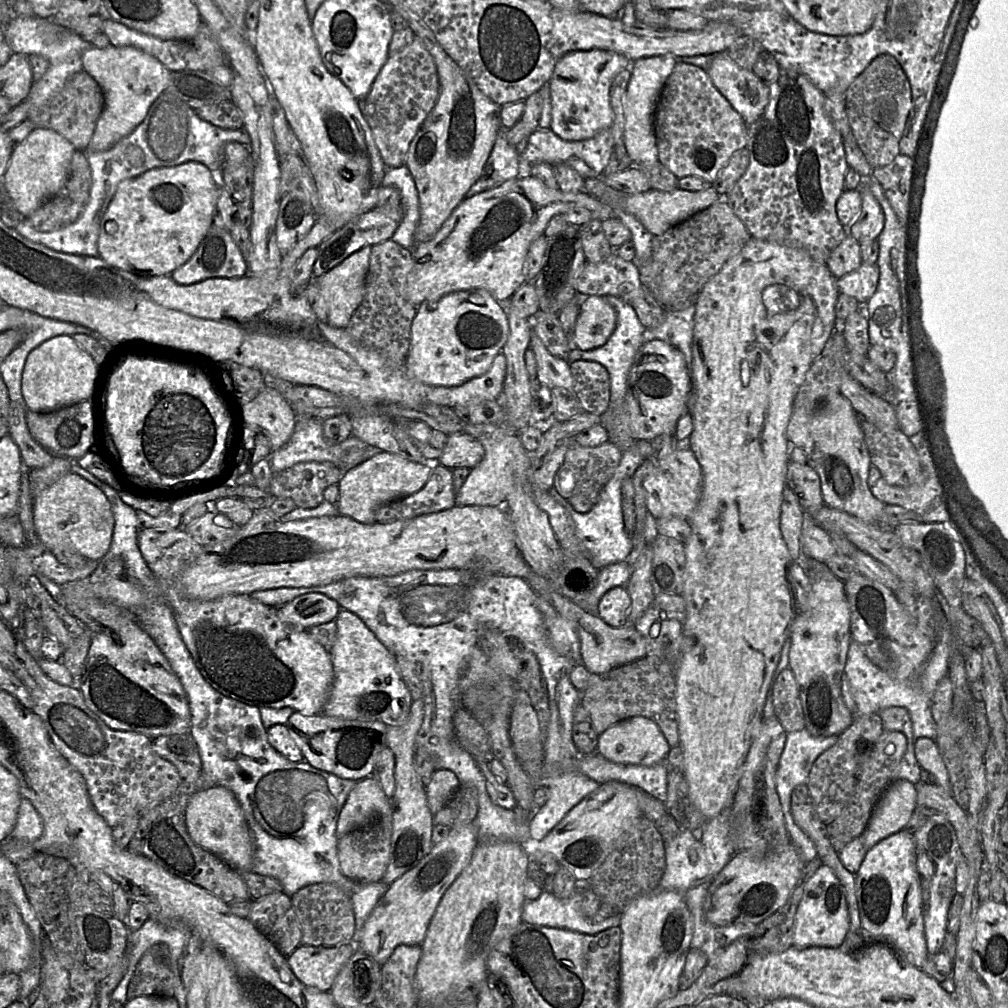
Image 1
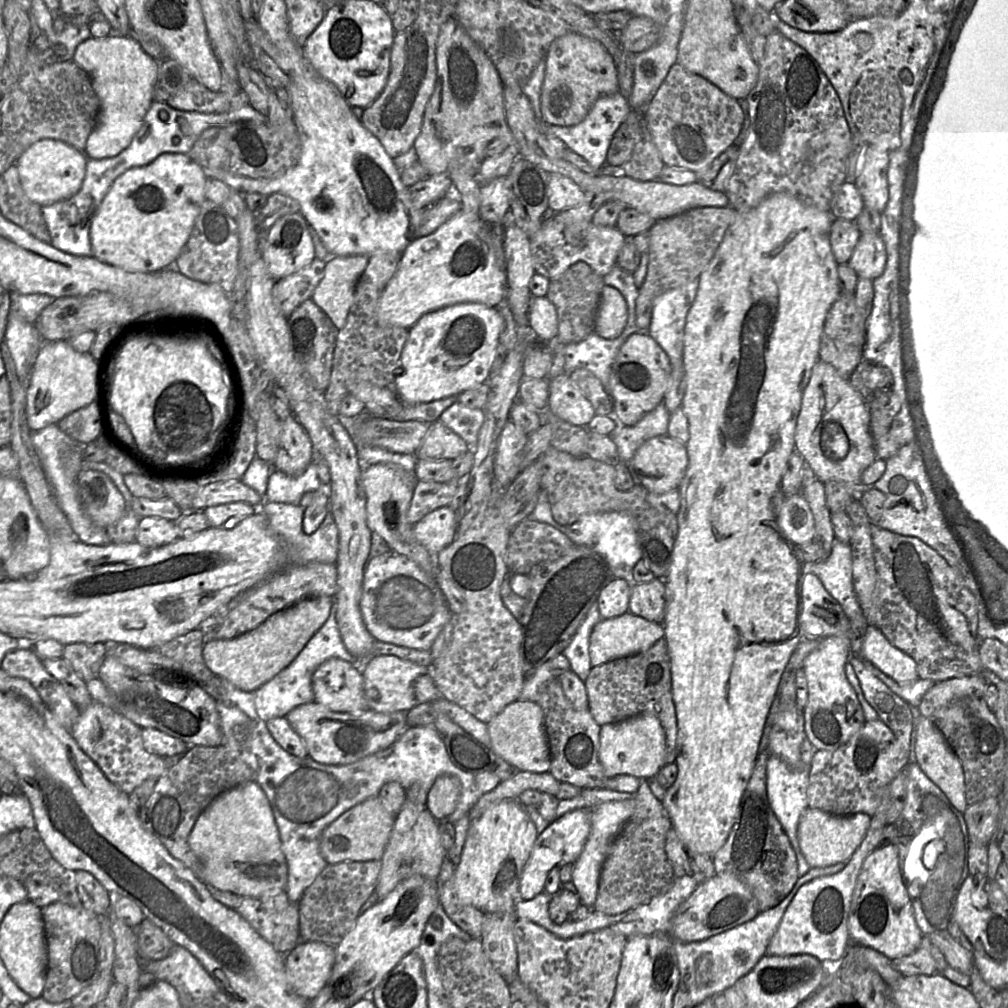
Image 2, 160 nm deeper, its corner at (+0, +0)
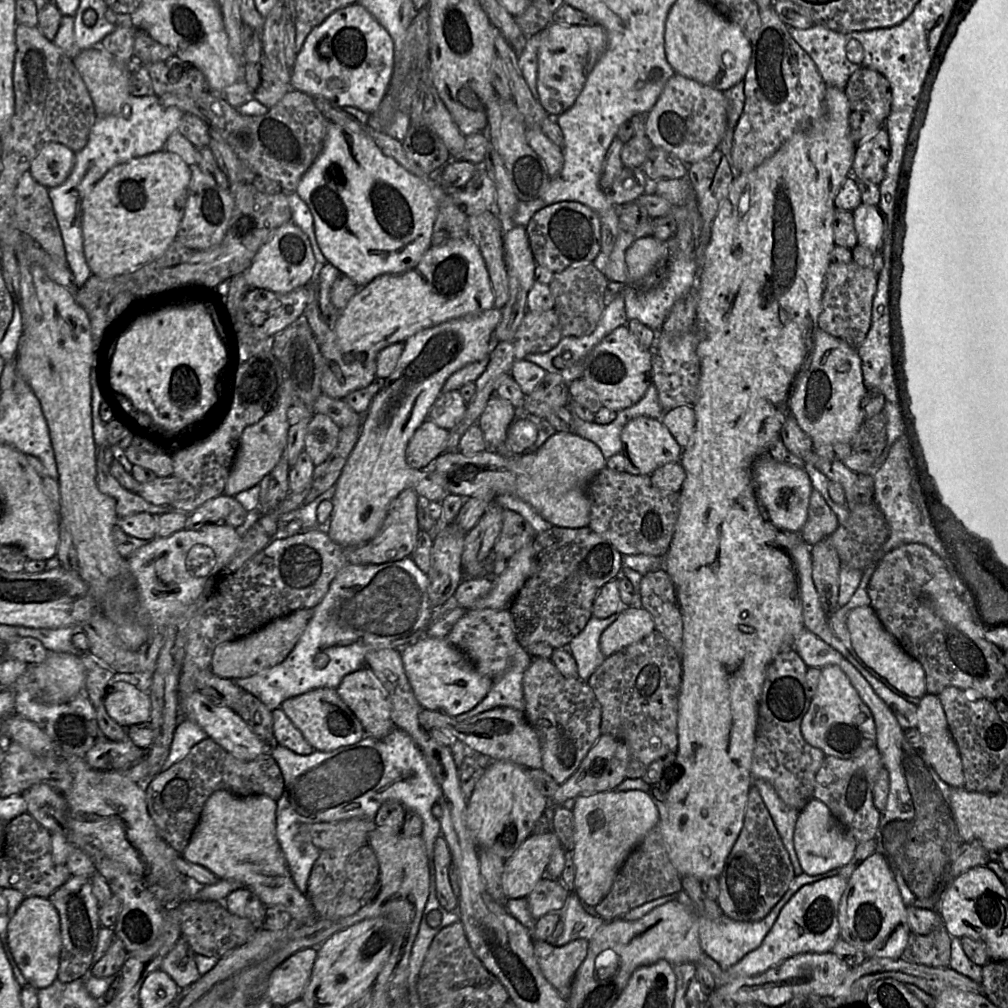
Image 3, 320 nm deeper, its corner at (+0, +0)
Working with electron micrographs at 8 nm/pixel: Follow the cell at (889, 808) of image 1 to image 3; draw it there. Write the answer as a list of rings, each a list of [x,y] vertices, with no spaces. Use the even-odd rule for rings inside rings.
[[[839,874],[802,886],[783,906],[762,943],[739,962],[722,970],[717,986],[740,977],[760,974],[785,959],[806,952],[830,952],[840,937],[838,906],[848,879]]]

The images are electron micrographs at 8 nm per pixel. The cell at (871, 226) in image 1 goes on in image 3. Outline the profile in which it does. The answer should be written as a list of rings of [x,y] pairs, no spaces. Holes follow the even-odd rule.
[[[881,127],[867,139],[857,143],[852,163],[852,176],[879,185],[885,175],[891,148],[886,128]]]

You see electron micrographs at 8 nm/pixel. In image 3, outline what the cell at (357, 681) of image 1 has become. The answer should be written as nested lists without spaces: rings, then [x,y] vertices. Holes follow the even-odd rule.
[[[424,635],[400,652],[414,696],[423,709],[458,716],[473,709],[492,686],[492,679],[479,673],[466,654],[446,638]]]

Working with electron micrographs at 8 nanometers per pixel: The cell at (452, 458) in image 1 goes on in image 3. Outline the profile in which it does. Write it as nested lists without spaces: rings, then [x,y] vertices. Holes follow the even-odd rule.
[[[425,420],[415,430],[406,447],[407,464],[414,469],[423,469],[446,452],[448,430]]]

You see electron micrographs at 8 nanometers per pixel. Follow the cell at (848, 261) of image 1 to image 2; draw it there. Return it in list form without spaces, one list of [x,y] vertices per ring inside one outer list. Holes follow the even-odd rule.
[[[841,218],[833,219],[830,227],[830,246],[838,264],[847,264],[860,238],[855,221]]]

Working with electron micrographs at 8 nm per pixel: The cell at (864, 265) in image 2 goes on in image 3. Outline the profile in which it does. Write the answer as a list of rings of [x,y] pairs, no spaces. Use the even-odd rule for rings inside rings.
[[[861,203],[852,211],[852,213],[857,234],[857,244],[866,247],[873,252],[881,252],[883,246],[883,232],[886,230],[886,224],[883,223],[883,218],[885,217],[883,211],[878,205]]]

